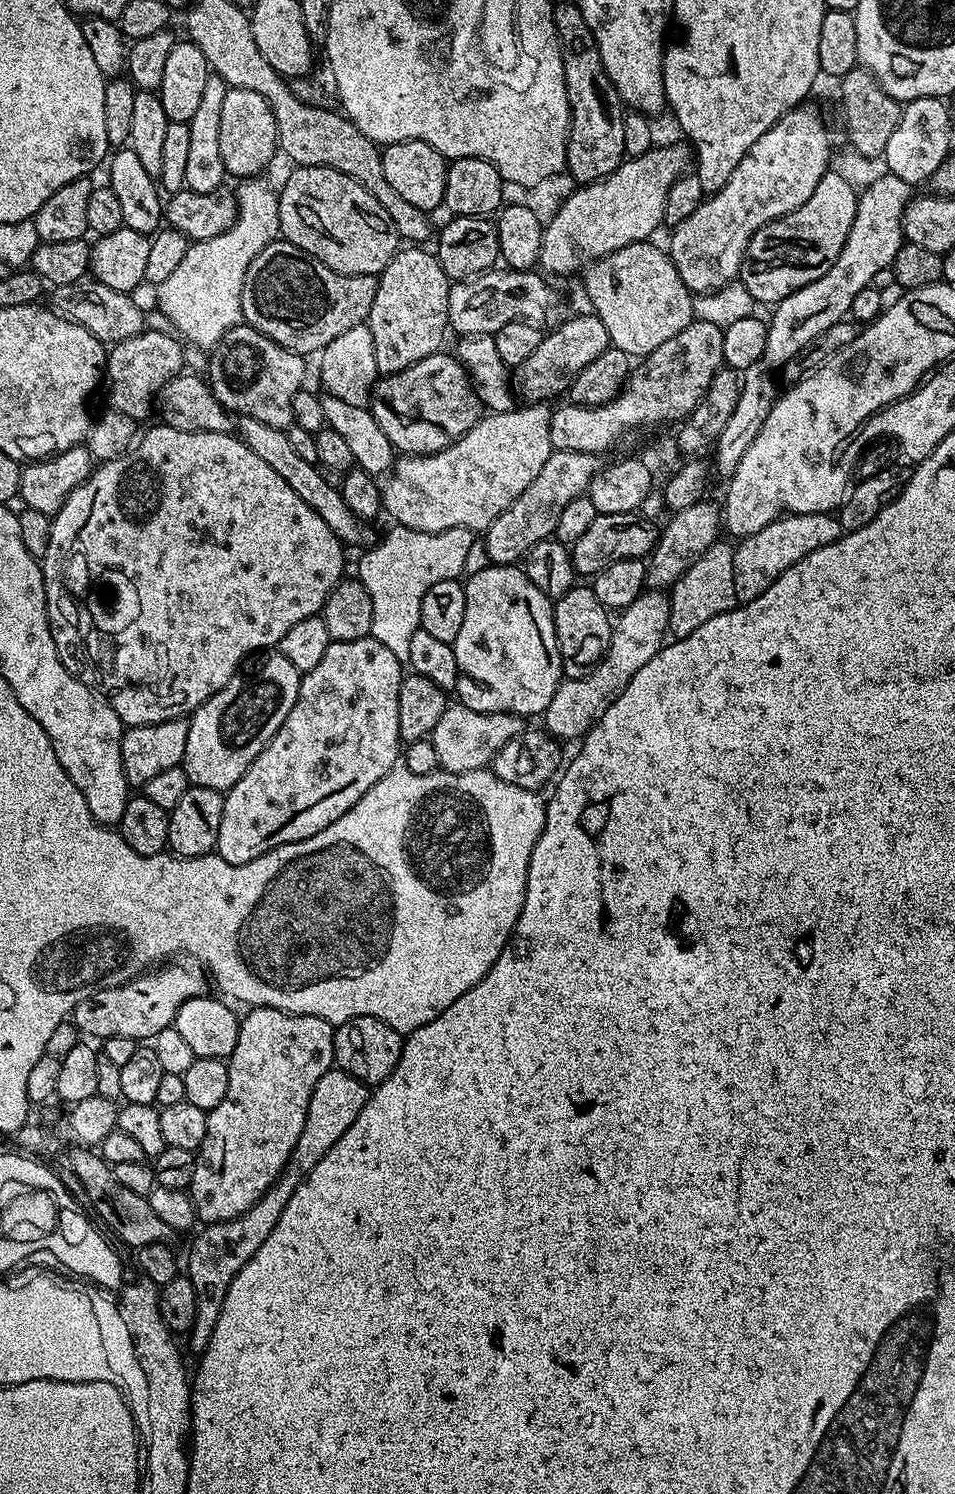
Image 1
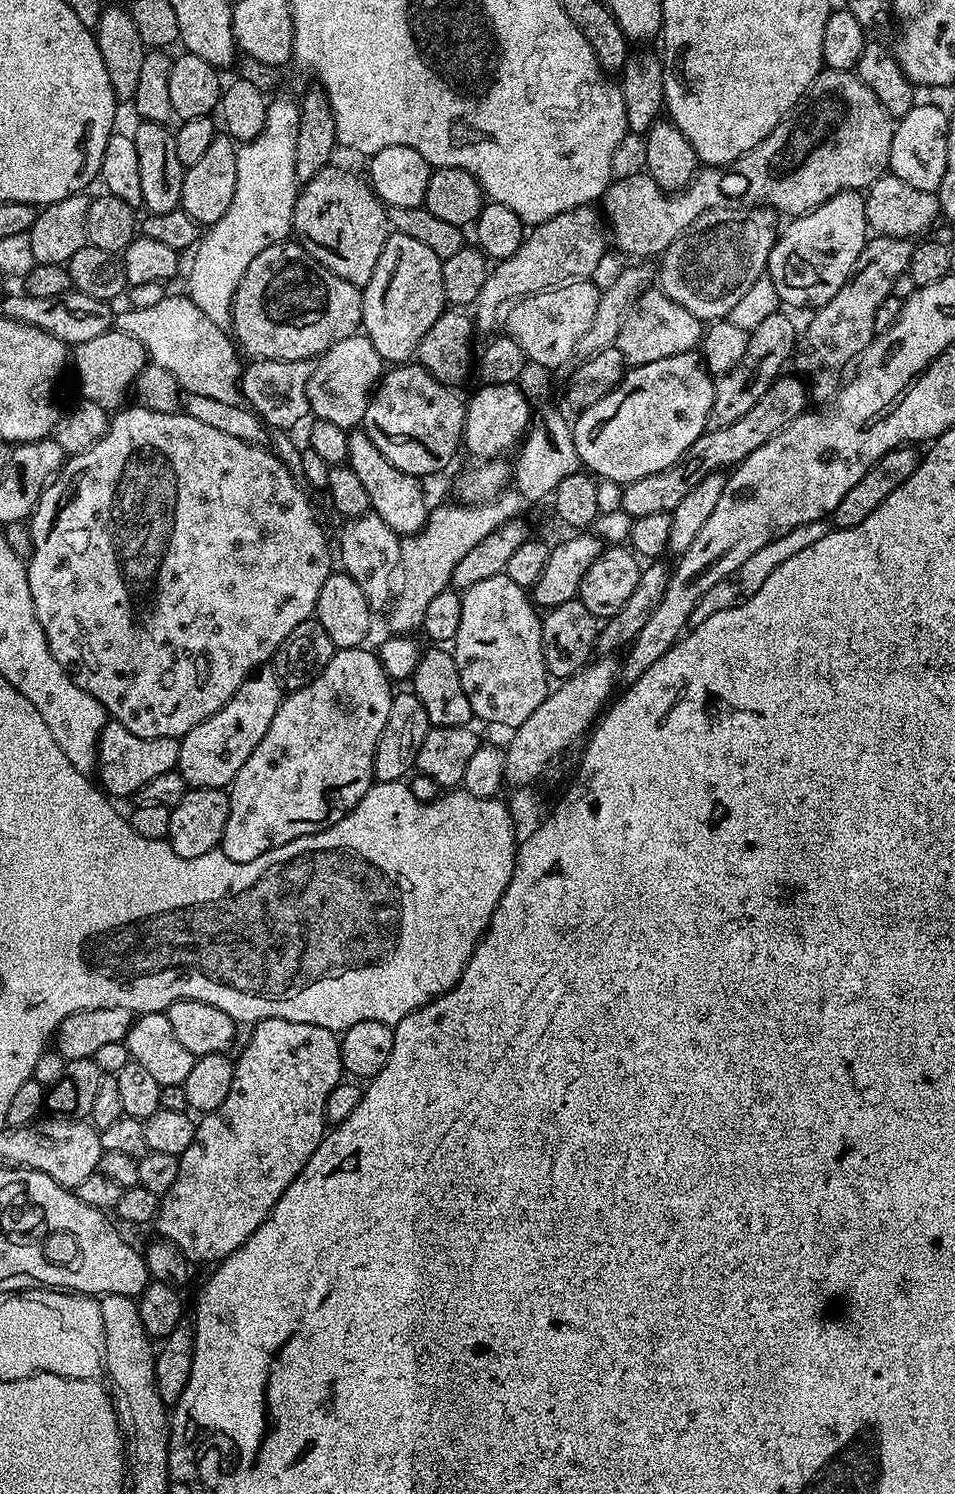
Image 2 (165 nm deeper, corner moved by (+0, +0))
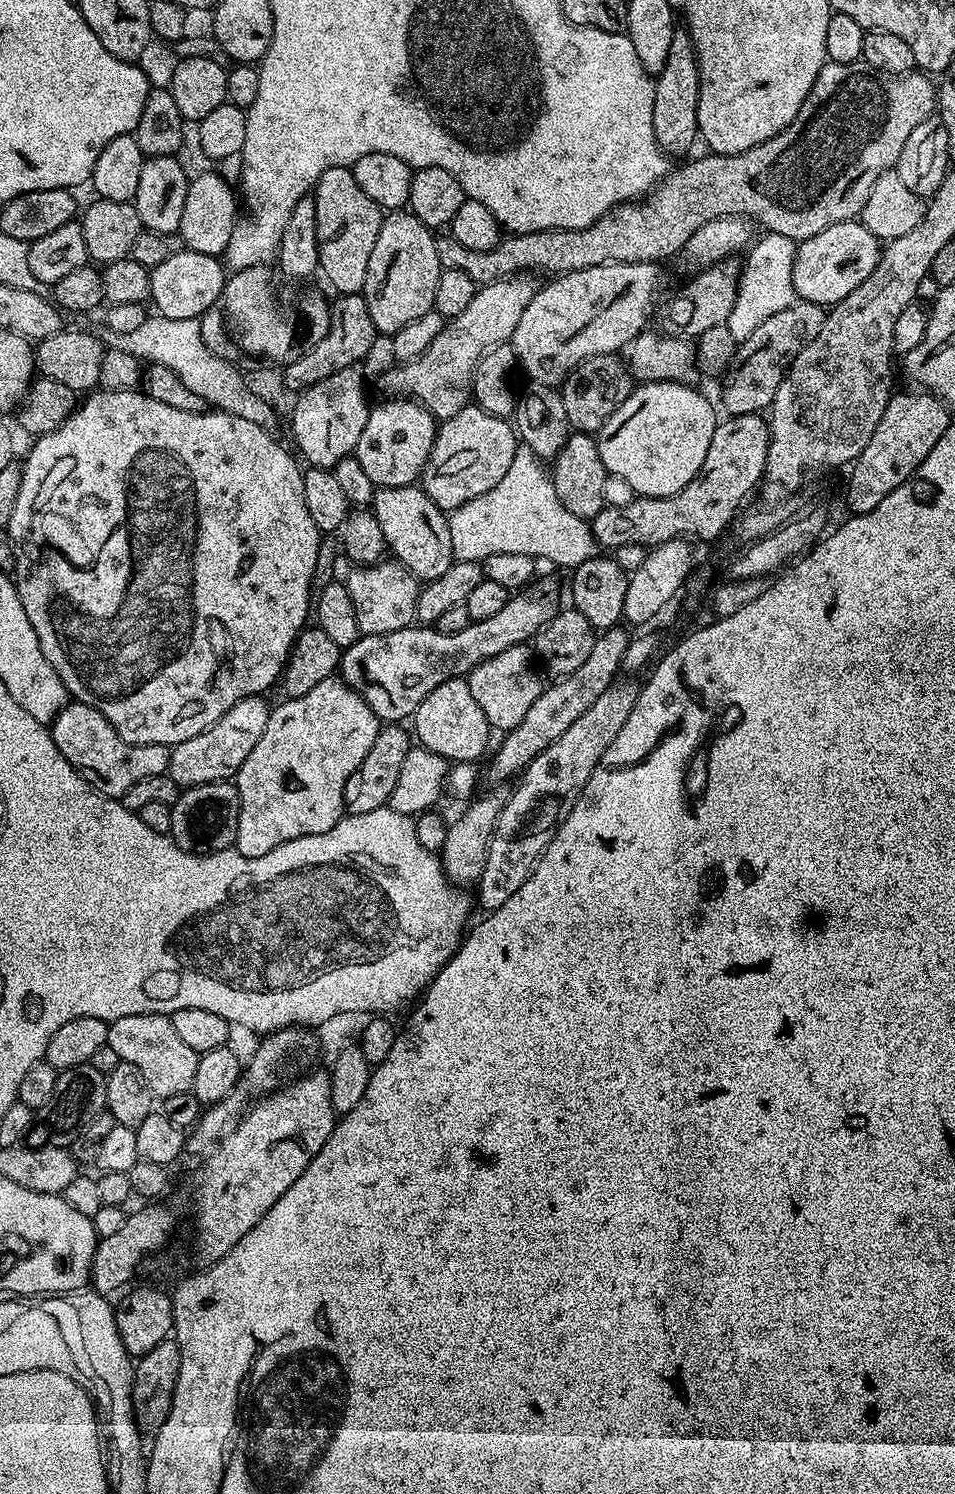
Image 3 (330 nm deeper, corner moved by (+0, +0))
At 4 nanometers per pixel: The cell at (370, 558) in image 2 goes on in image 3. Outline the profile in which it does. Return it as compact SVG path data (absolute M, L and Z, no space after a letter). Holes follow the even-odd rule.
M382 558L376 564L353 567L346 583L363 635L390 634L394 630L413 627L416 620L416 599L421 585L399 560Z

